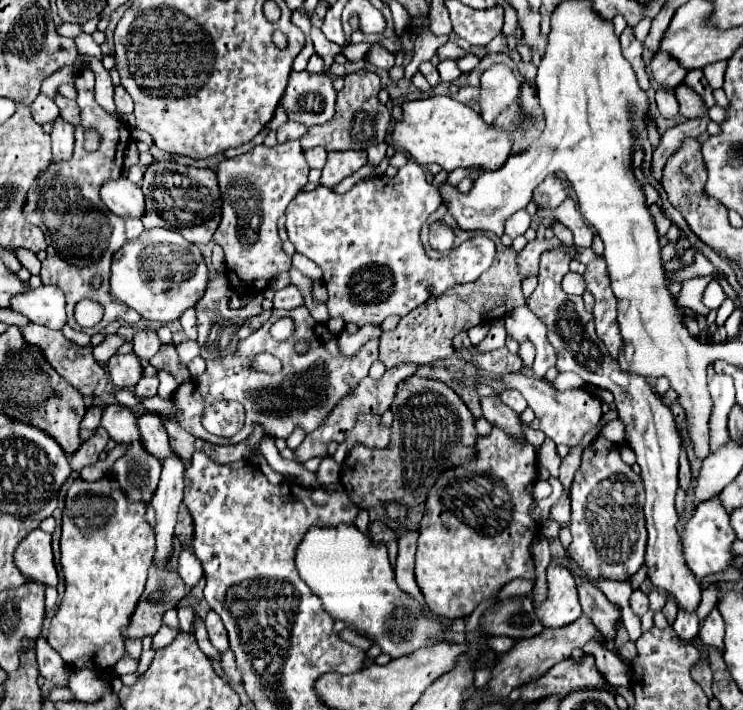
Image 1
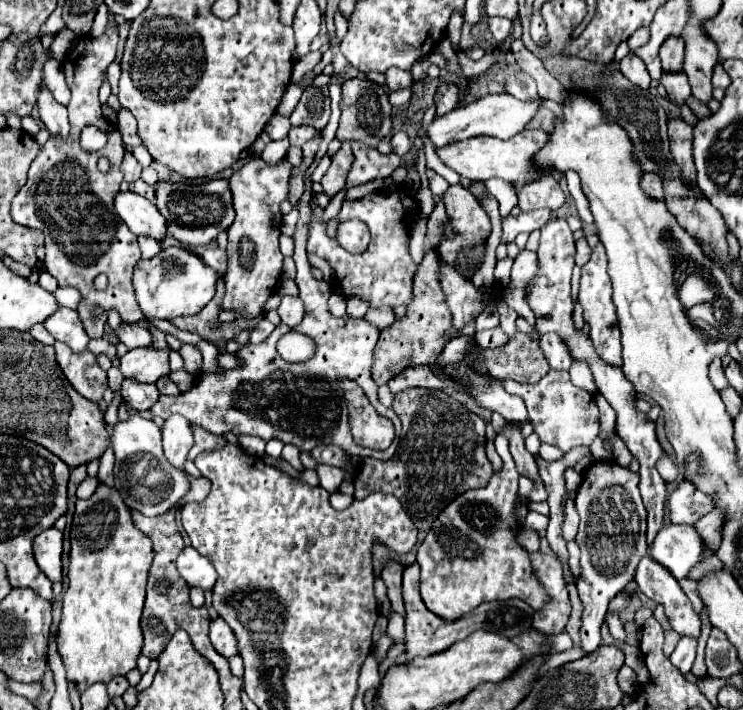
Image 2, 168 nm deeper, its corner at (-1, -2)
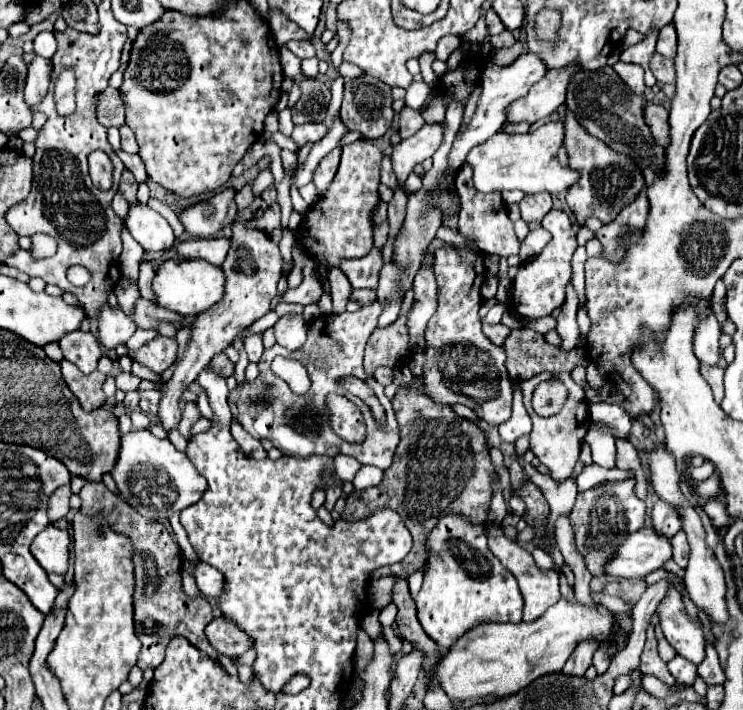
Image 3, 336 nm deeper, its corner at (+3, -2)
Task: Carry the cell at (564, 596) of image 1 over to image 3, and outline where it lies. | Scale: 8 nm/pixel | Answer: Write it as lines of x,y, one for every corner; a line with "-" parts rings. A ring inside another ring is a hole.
489,524
485,528
485,534
487,534
487,542
489,542
489,550
499,558
499,562
515,576
517,584
519,584
519,590
523,594
523,600
525,600
525,610
523,610
523,622
535,622
549,606
553,606
555,602
559,602
561,598
561,592
559,592
559,574
555,570
541,570
535,566
533,562
533,556
523,550
517,542
509,540
501,528
497,524

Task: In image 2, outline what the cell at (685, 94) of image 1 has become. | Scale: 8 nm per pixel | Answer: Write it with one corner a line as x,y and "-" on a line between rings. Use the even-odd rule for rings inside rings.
675,72
675,74
663,74
661,76
661,84
665,86
669,98
673,104
681,106
687,102
687,98
691,98
691,90
689,90
689,82
685,78
683,72

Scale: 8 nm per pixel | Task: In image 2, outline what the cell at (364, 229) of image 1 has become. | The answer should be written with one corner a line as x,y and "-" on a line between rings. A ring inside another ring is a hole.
401,188
395,190
381,190
373,192
369,196
363,196
359,200
343,200
343,208
337,214
339,222
357,218
363,220
371,230
371,244
361,254
349,254
343,250
343,246
337,242
337,238
327,234
329,220
321,220
325,208
321,208
315,200
309,202
313,216
307,224
307,252
315,254
323,260
327,260
335,274
335,284
347,298
361,298
369,302
369,308
397,308
397,306
409,306
413,302
413,276
417,274
419,264
413,262
409,252
409,230
417,216
417,202
411,194
407,194

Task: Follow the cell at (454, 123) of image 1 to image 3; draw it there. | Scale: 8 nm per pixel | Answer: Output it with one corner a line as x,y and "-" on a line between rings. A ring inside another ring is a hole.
547,122
535,132
529,134
503,134
497,132
487,142
475,146
467,164
475,170
475,188
479,192
495,192
495,190
521,190
525,194
549,192
559,194
573,186
579,178
577,170
559,164
557,150
565,140
565,124
563,122

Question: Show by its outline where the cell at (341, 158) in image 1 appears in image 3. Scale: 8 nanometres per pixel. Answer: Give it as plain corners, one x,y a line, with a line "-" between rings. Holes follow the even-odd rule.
341,148
331,150
315,168
313,172
313,184
317,188
317,194
323,196
329,188
329,182
333,180
333,176
337,174
337,166
339,166
339,156
341,156

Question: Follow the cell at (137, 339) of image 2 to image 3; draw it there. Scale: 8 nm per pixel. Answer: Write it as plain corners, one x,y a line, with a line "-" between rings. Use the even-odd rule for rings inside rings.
105,304
99,314
99,340
105,348
113,350
117,344
125,344
135,332
135,322
119,308

